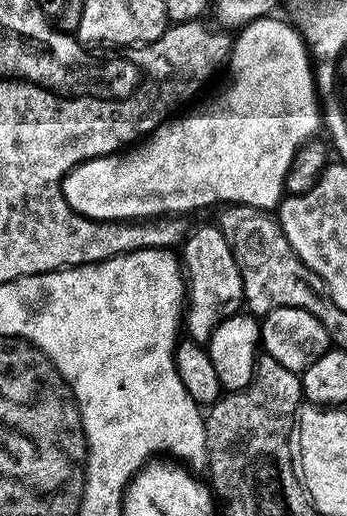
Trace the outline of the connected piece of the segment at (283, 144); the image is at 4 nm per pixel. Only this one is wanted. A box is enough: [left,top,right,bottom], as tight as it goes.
[62,18,324,223]

